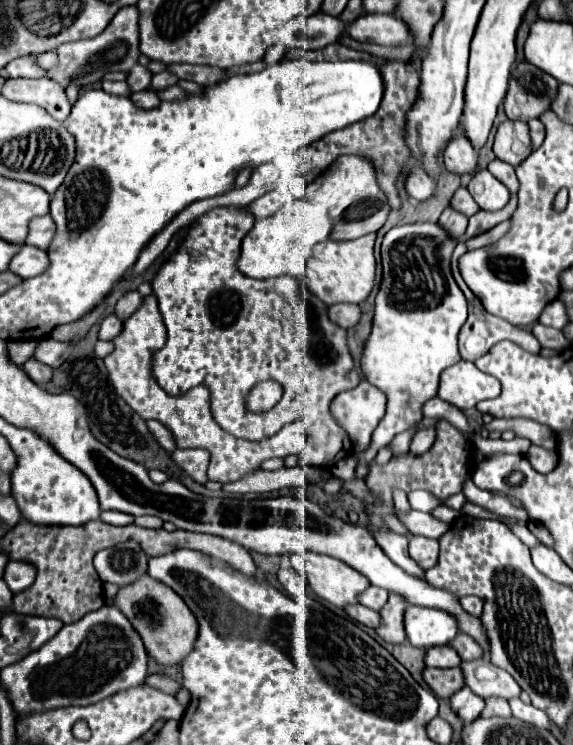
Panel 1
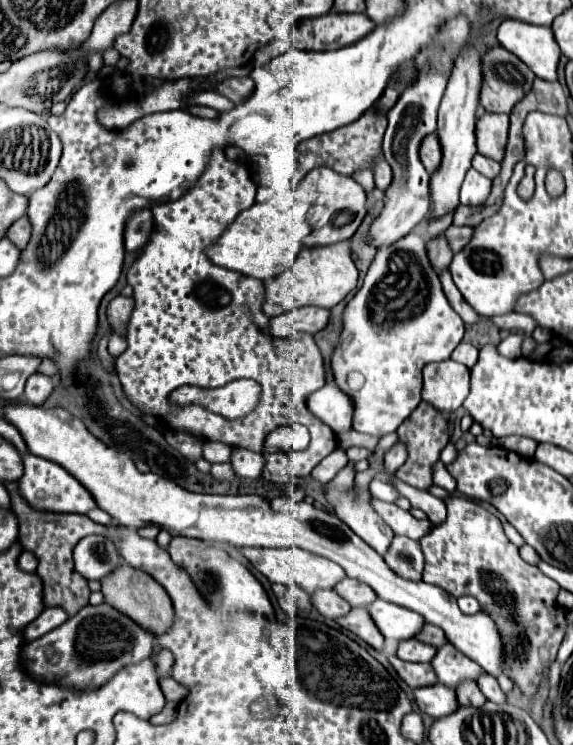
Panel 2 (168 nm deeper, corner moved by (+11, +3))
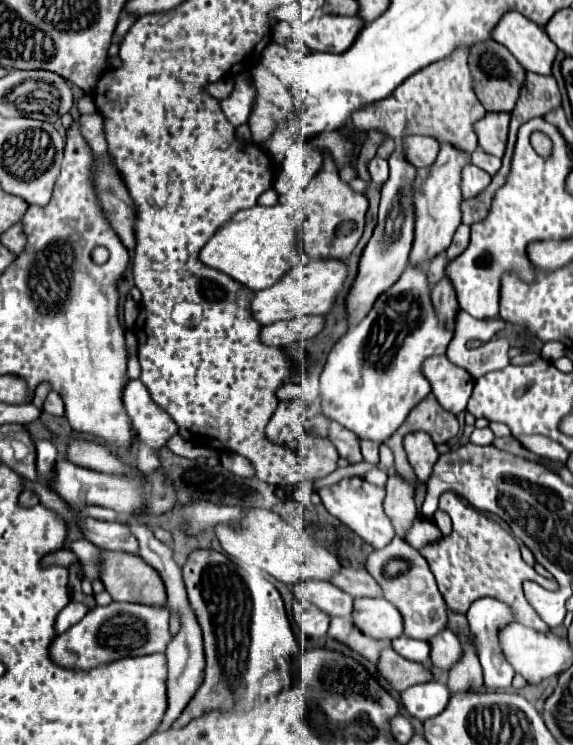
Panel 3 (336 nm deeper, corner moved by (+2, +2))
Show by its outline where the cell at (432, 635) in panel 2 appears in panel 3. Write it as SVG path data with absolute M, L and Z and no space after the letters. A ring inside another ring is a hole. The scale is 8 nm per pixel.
M394 538L386 548L382 550L374 550L368 560L366 560L366 570L374 576L374 580L382 586L384 598L388 602L392 602L404 616L404 634L408 638L416 638L416 640L430 640L434 634L440 634L446 628L446 602L442 598L442 594L436 588L436 580L430 572L430 566L426 562L426 558L422 558L422 554L414 548L408 546L408 542L404 538ZM390 558L404 558L410 562L410 570L404 574L398 574L394 578L388 578L382 568L386 566L386 562Z

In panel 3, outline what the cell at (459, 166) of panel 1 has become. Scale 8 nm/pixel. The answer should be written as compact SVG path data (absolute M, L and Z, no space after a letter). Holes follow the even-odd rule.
M406 136L402 140L402 148L406 152L408 162L414 162L416 168L424 168L436 162L440 142L430 136Z

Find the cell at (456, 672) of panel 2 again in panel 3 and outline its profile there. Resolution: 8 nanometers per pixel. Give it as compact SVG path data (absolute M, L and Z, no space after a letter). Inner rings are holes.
M448 628L430 640L430 662L440 670L450 670L456 662L462 660L462 644L456 634Z

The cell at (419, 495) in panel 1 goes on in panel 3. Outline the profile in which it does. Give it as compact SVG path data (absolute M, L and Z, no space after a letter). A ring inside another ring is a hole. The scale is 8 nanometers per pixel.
M374 468L374 470L370 470L364 478L366 478L370 484L374 484L374 486L384 488L384 486L386 486L386 480L388 480L388 474L382 472L382 470L378 470L378 468Z

